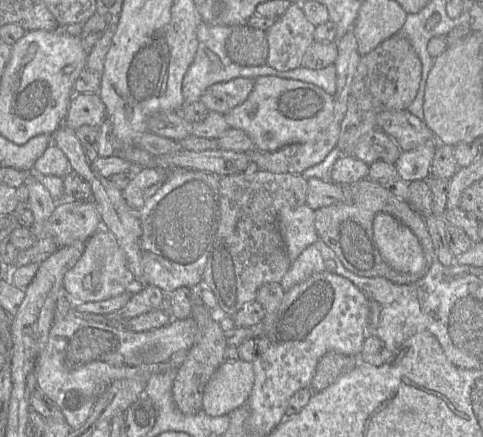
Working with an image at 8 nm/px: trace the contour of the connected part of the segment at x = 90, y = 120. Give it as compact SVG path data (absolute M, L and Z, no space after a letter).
M98 93L75 94L69 105L64 125L77 130L83 125L100 126L106 118L106 107Z

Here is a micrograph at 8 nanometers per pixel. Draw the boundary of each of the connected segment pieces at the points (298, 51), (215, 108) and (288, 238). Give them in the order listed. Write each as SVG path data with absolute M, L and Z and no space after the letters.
M292 3L265 31L268 42L266 64L277 71L301 67L305 52L315 42L315 28L305 17L301 3Z
M236 78L214 84L206 89L199 101L206 106L209 112L225 115L246 101L253 89L254 80L252 78Z
M307 204L294 209L283 208L279 212L278 227L290 262L319 239L314 219L315 211Z

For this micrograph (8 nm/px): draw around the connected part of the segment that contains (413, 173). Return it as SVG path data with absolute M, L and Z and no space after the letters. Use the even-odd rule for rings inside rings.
M429 140L414 150L402 151L394 164L400 177L407 183L427 178L438 145L437 140Z

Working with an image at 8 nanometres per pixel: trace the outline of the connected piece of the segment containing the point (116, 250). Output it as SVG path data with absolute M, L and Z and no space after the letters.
M102 227L88 239L82 255L64 275L63 286L74 302L102 301L132 289L133 275L112 232Z

